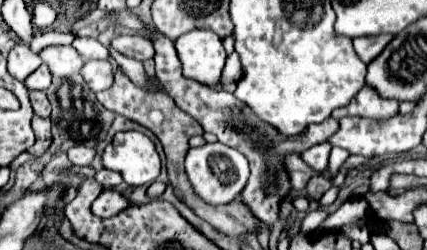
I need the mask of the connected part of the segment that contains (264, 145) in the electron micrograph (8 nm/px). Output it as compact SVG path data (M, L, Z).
M162 37L154 41L154 61L156 61L156 79L162 85L162 89L174 99L174 103L186 111L190 117L194 117L204 131L214 133L220 143L238 149L250 163L250 179L246 189L242 191L242 201L250 207L252 215L260 219L264 225L274 225L278 219L280 201L290 191L290 179L286 171L280 165L280 159L286 153L302 153L304 151L304 135L286 137L274 127L262 123L260 119L254 119L254 113L250 107L238 103L238 99L232 93L202 87L200 83L194 83L182 75L182 65L178 63L178 55L174 51L174 43L168 37Z

